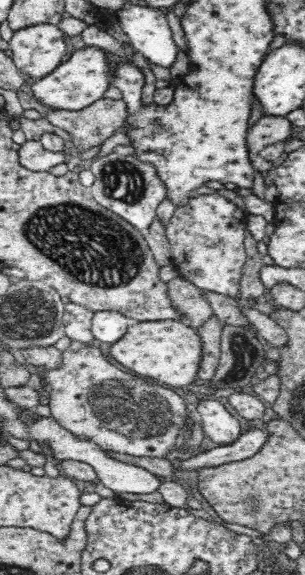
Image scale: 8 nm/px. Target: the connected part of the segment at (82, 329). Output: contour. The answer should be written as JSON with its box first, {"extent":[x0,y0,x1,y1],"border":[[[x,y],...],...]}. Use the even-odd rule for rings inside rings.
{"extent":[63,301,95,342],"border":[[[65,301],[65,311],[63,314],[65,336],[78,342],[90,342],[94,340],[92,335],[92,319],[95,312],[88,310],[81,304]]]}

